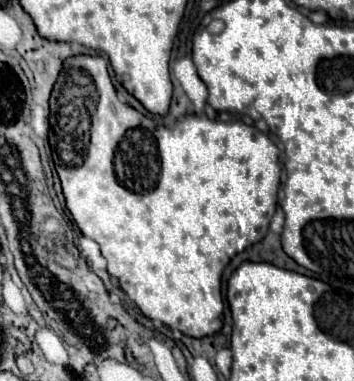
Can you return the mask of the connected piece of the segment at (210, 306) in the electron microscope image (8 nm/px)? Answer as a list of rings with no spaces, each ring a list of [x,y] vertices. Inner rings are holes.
[[[75,55],[69,57],[63,63],[63,69],[59,73],[59,79],[53,87],[51,93],[51,133],[49,133],[49,143],[53,151],[53,163],[59,173],[67,209],[71,211],[75,223],[79,225],[81,233],[85,237],[95,239],[101,245],[101,253],[107,259],[107,269],[111,277],[119,279],[121,289],[127,293],[127,297],[141,309],[141,313],[153,321],[161,321],[171,329],[179,329],[181,333],[189,337],[207,337],[213,335],[221,329],[223,321],[223,295],[221,295],[221,275],[225,265],[233,255],[243,251],[249,245],[255,245],[261,241],[267,231],[271,217],[277,207],[277,191],[279,191],[279,177],[281,177],[281,167],[279,167],[279,149],[277,145],[261,133],[257,127],[247,125],[243,121],[217,121],[209,119],[207,115],[185,115],[179,119],[173,127],[157,125],[143,113],[135,111],[131,105],[121,103],[117,99],[117,91],[113,87],[107,61],[101,55]]]

